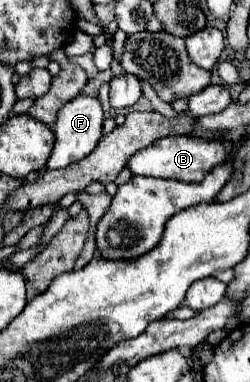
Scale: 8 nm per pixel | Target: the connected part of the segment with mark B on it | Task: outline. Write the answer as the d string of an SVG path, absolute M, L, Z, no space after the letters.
M166 136L160 138L158 142L138 150L130 160L128 168L132 174L142 174L142 176L158 176L158 178L172 178L180 182L202 182L202 178L216 166L224 164L226 160L226 148L222 142L216 140L204 140L196 136Z

